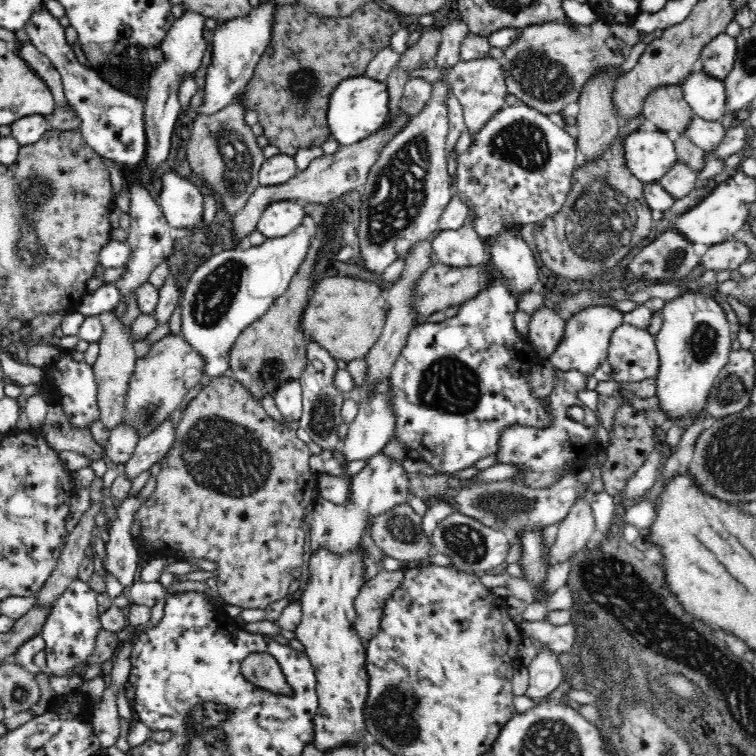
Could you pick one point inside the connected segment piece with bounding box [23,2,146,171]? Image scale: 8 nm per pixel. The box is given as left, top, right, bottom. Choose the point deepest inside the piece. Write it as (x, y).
(112, 124)

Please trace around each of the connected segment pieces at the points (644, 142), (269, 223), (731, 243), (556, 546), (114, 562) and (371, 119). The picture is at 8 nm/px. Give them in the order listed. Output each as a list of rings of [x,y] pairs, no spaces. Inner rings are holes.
[[[639,129],[624,140],[626,165],[638,180],[660,180],[677,161],[675,144],[660,129]]]
[[[284,199],[272,202],[260,215],[259,221],[257,222],[257,230],[260,234],[264,235],[265,239],[287,236],[302,222],[304,216],[306,216],[306,212],[309,210],[304,209],[302,205],[297,204],[294,200]]]
[[[728,238],[725,242],[712,245],[701,257],[702,266],[705,270],[730,270],[738,269],[741,264],[749,259],[750,248],[744,242],[738,242],[734,238]]]
[[[580,493],[568,509],[568,515],[559,523],[556,541],[551,548],[552,566],[568,561],[574,552],[597,536],[589,497]]]
[[[138,496],[127,497],[117,508],[116,520],[105,544],[104,556],[101,558],[103,574],[113,576],[122,586],[130,586],[139,579],[141,560],[137,544],[134,542],[128,527],[138,514],[138,508],[143,502]]]
[[[364,75],[346,78],[338,83],[332,93],[327,110],[327,121],[331,135],[340,145],[353,145],[370,134],[374,134],[389,120],[390,91],[386,81],[374,80]]]

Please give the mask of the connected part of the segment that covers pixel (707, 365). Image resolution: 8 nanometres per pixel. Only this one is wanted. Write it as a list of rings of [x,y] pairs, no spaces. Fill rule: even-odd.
[[[702,289],[686,290],[664,302],[661,309],[662,325],[655,334],[655,343],[660,359],[660,373],[657,395],[660,405],[669,419],[682,415],[692,417],[702,414],[706,397],[714,384],[714,380],[728,362],[733,350],[730,321],[724,308],[716,300],[716,296]]]

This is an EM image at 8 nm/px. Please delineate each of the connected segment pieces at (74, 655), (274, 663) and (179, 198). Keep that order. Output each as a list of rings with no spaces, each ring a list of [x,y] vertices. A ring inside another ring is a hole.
[[[79,578],[73,580],[47,614],[41,626],[40,635],[45,642],[47,666],[53,676],[67,675],[73,680],[76,676],[75,672],[71,672],[73,666],[85,661],[85,658],[92,652],[97,632],[101,630],[99,621],[101,612],[97,607],[95,594],[96,592],[84,581]]]
[[[251,652],[240,661],[240,672],[257,688],[263,688],[278,696],[294,696],[294,687],[290,685],[279,662],[270,652]]]
[[[171,170],[159,173],[161,190],[156,201],[174,228],[184,228],[189,234],[198,232],[198,223],[202,218],[202,193],[192,181],[183,178]]]

